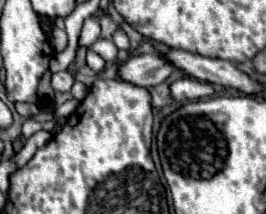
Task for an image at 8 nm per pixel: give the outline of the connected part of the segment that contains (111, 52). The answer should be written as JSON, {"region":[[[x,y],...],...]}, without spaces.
{"region":[[[96,40],[90,50],[94,50],[96,54],[100,54],[106,62],[116,62],[116,54],[118,54],[118,48],[112,44],[112,40]]]}

